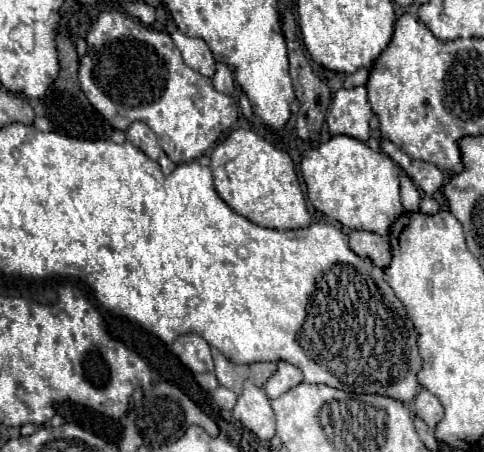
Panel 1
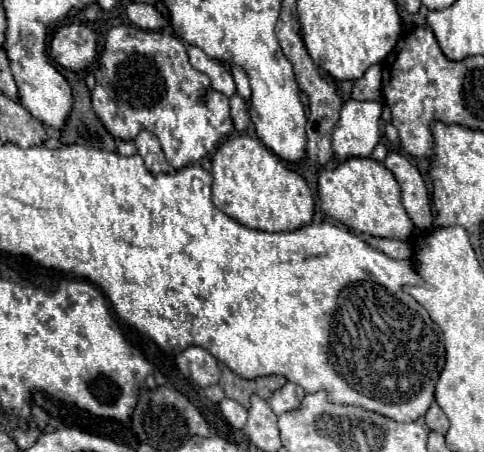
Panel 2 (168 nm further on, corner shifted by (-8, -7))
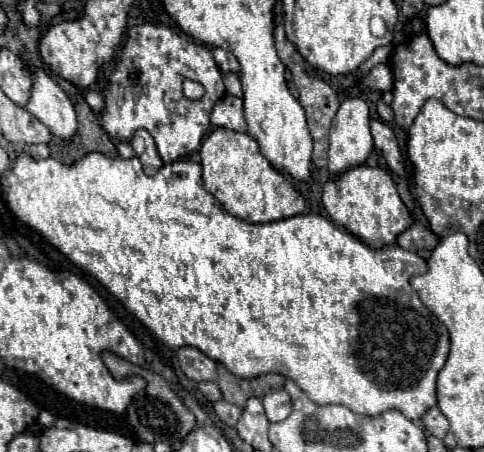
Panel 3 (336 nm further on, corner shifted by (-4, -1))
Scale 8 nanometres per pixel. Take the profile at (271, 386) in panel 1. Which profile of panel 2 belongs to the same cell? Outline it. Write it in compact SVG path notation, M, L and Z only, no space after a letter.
M286 383L284 387L280 387L280 389L276 389L274 393L272 393L272 397L268 399L268 403L270 403L270 407L272 407L272 411L276 413L276 415L280 415L280 413L284 413L284 411L292 411L292 409L296 409L298 405L300 405L300 399L304 399L304 389L298 385L298 383Z

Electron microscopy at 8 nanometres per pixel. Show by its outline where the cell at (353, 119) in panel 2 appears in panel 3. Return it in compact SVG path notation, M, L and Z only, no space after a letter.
M348 97L342 101L332 127L330 127L330 149L328 149L328 169L334 175L340 175L352 167L362 165L368 155L372 153L374 143L372 143L372 135L370 135L370 113L368 113L368 105L358 99L358 97Z

